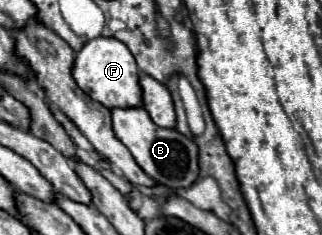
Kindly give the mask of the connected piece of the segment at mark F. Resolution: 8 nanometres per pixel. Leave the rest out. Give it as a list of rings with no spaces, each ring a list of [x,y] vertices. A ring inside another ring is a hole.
[[[97,37],[91,39],[77,55],[73,77],[77,85],[95,101],[105,105],[107,109],[127,109],[127,107],[143,107],[143,89],[139,85],[139,67],[135,57],[115,37]]]

